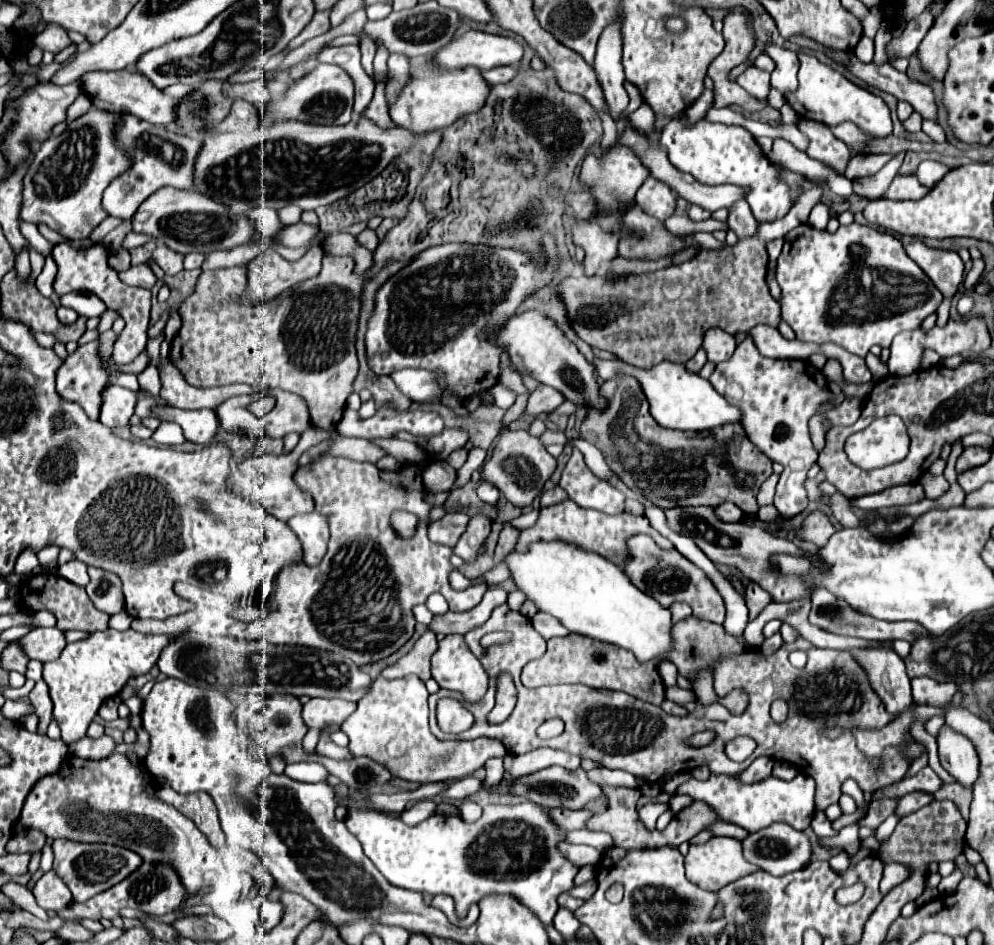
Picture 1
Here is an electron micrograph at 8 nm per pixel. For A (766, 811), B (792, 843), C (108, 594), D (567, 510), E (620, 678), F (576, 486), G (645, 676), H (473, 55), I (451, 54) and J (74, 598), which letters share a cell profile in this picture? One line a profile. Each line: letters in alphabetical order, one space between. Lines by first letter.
A
B
C
D
E G
F
H I
J

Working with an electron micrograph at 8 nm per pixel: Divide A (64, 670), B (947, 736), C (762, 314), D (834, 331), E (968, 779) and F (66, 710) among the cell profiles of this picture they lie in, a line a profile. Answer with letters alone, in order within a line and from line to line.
A F
B E
C
D

